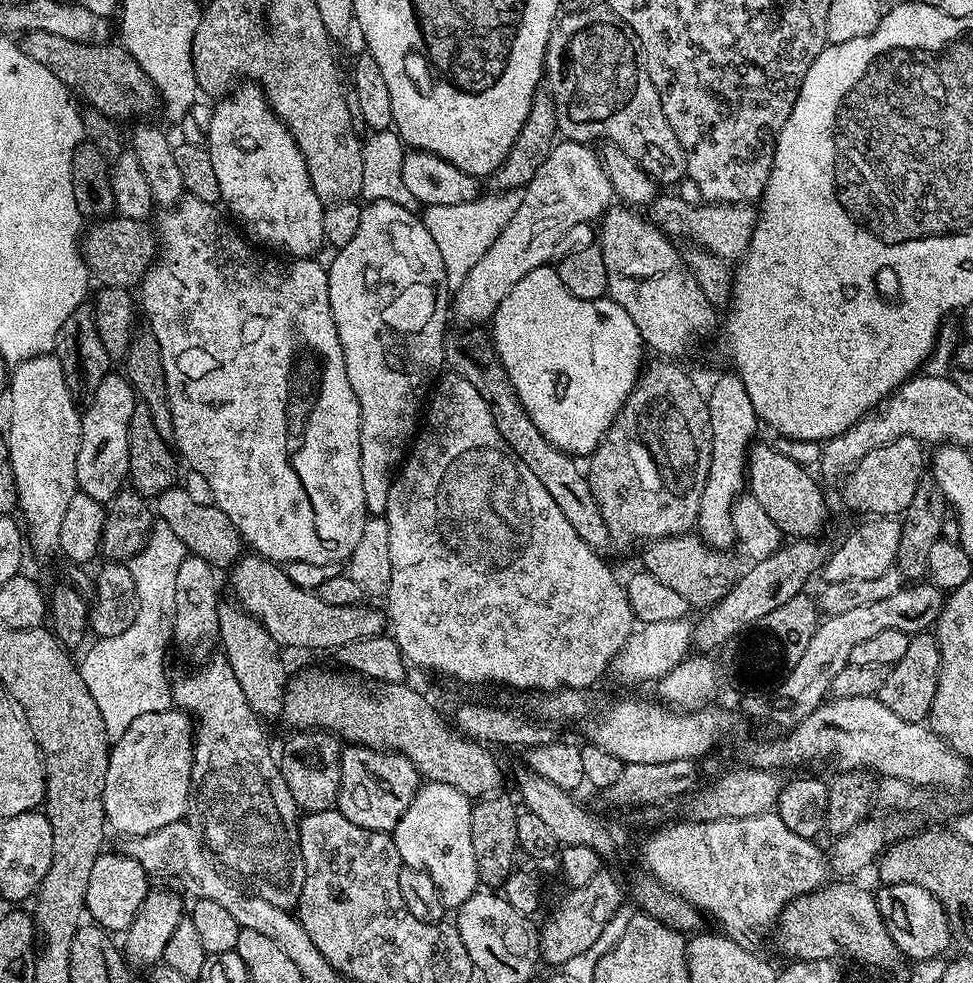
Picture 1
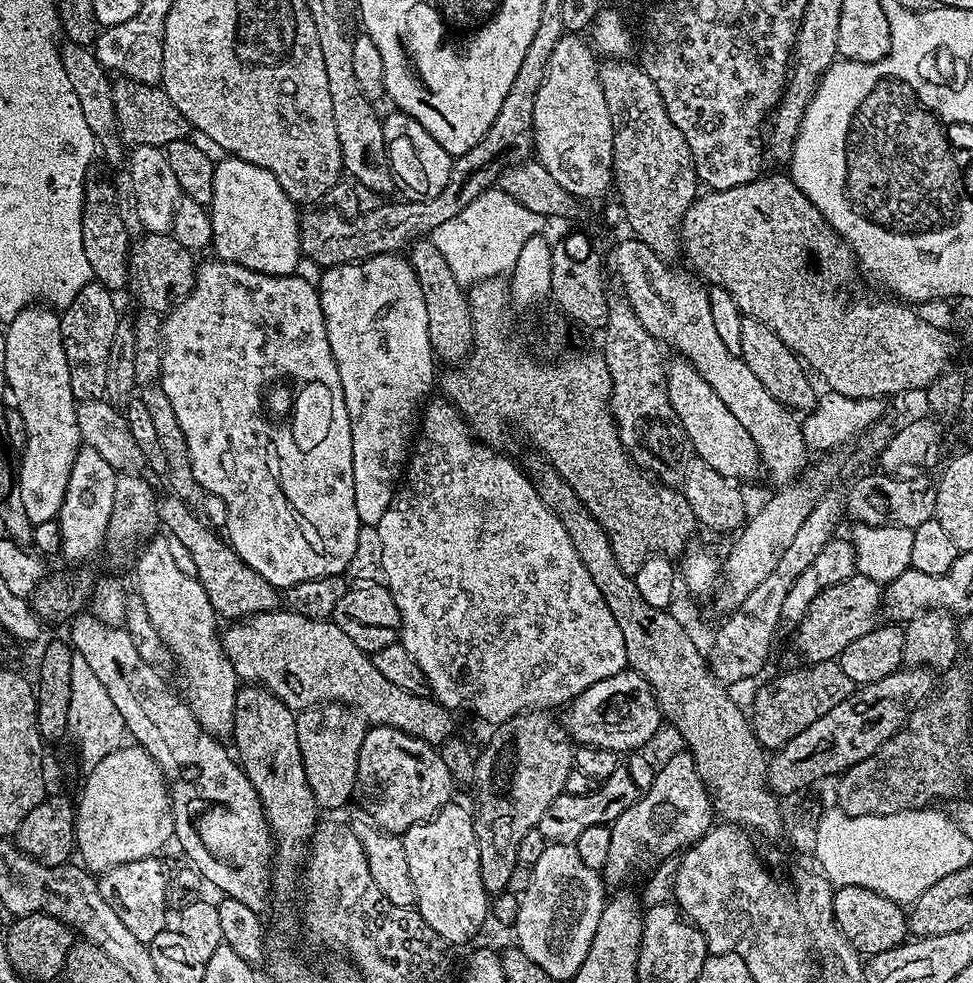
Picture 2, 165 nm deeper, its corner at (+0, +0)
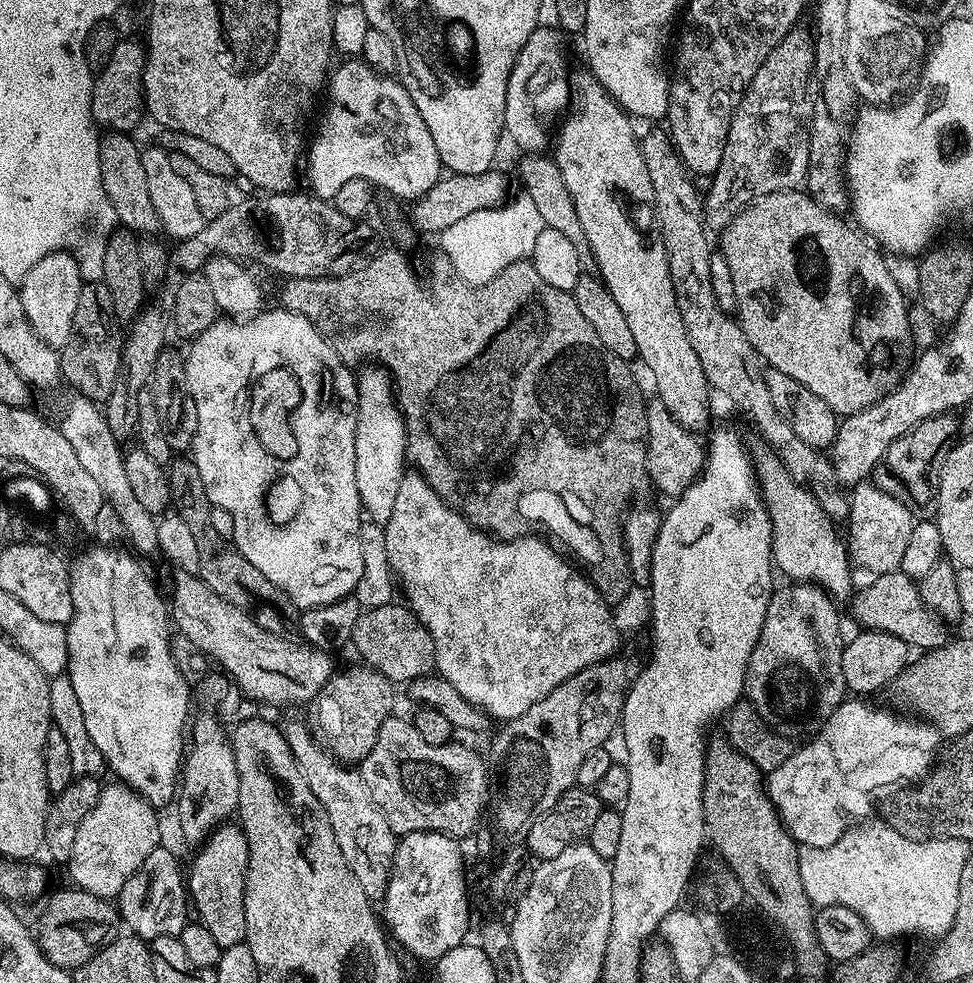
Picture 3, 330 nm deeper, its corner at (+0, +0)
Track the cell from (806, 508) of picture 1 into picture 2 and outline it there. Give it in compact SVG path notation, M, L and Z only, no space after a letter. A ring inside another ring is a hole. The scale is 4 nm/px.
M683 358L669 359L666 364L666 386L670 406L674 406L676 417L680 419L680 425L684 431L687 443L696 451L695 459L699 463L710 466L710 470L718 470L727 480L741 482L740 480L752 480L756 475L761 475L760 451L754 446L754 438L746 434L742 422L726 410L722 398L706 386L696 370L690 366L690 362Z

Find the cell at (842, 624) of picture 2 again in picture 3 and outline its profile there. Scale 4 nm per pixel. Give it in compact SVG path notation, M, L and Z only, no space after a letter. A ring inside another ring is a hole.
M902 571L879 573L864 589L857 591L854 596L856 616L861 620L865 629L874 632L889 632L913 649L931 650L949 643L949 625L922 598L920 585Z

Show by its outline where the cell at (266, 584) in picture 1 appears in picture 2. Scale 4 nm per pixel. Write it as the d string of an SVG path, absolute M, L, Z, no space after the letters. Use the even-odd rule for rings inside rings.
M161 495L157 506L159 523L166 529L168 536L176 536L182 546L186 546L197 566L196 579L200 581L202 590L206 590L206 598L210 598L210 606L217 617L225 621L235 622L260 612L271 612L277 607L278 590L262 578L240 555L219 531L213 530L193 509L183 504L177 496ZM197 516L197 517L196 517Z

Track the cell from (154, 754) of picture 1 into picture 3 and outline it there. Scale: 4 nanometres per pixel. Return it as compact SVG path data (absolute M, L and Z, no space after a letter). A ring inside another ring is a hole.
M123 782L105 783L100 789L100 801L91 808L78 826L78 834L74 834L74 846L68 855L66 867L72 875L71 883L84 892L105 898L119 897L122 886L140 869L142 862L150 858L150 854L161 847L160 820L157 809L147 800L137 795L132 788Z

